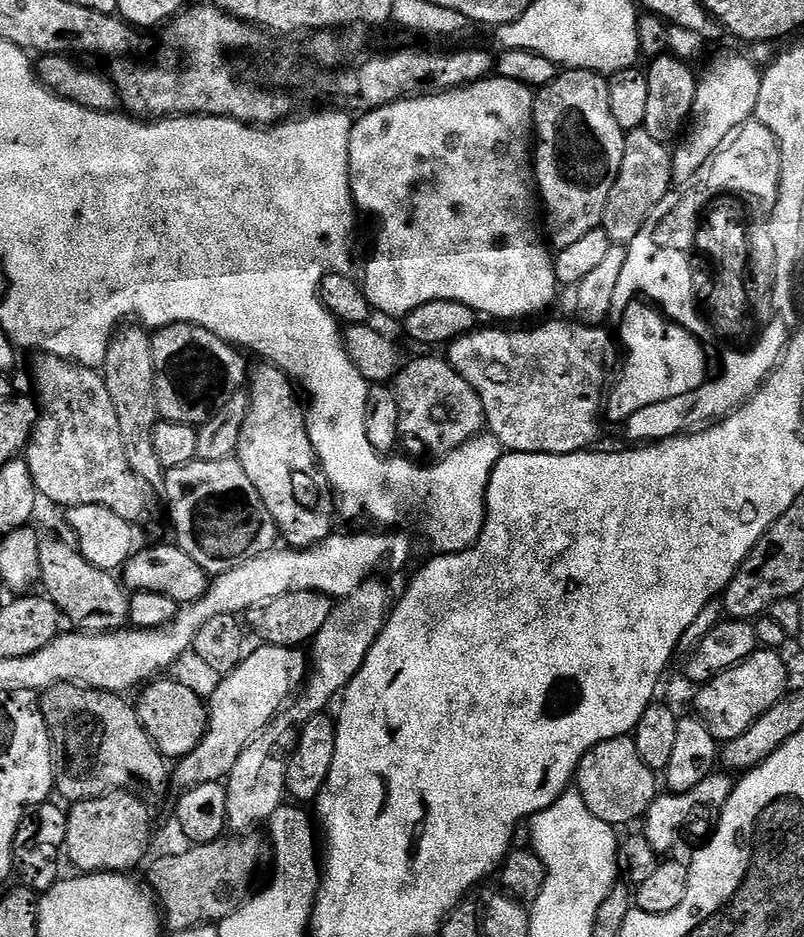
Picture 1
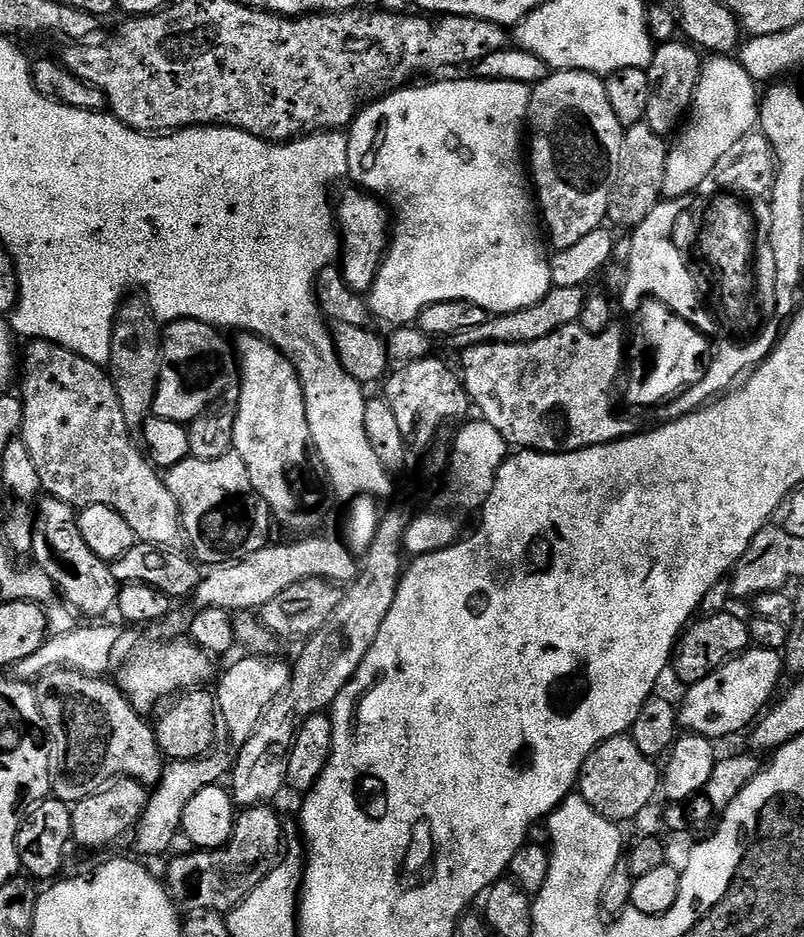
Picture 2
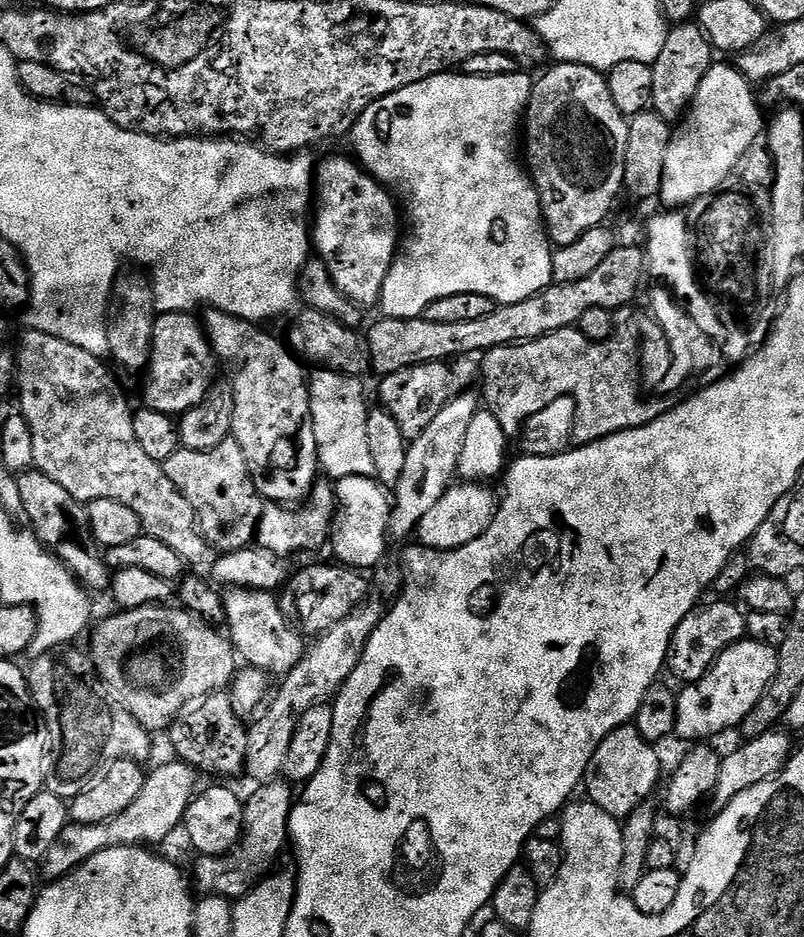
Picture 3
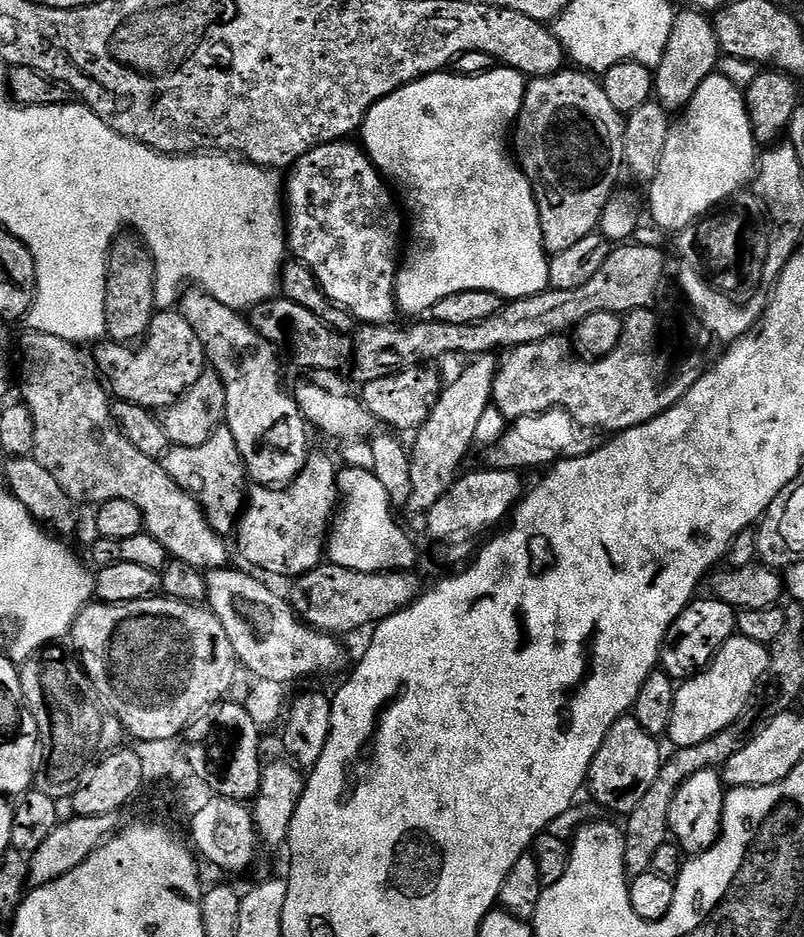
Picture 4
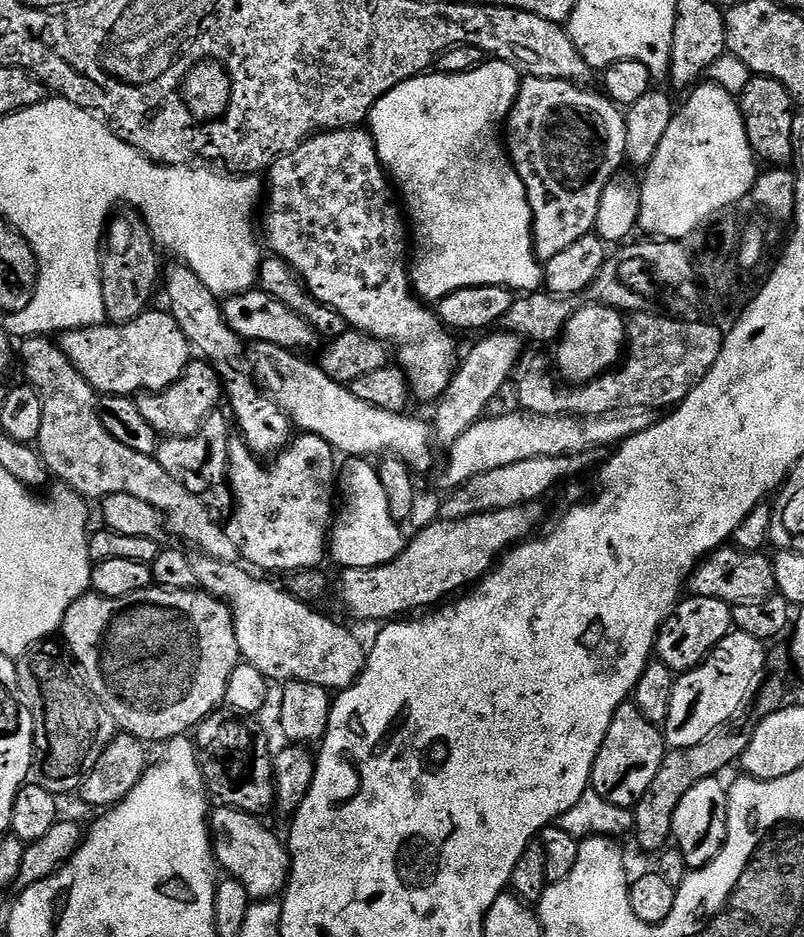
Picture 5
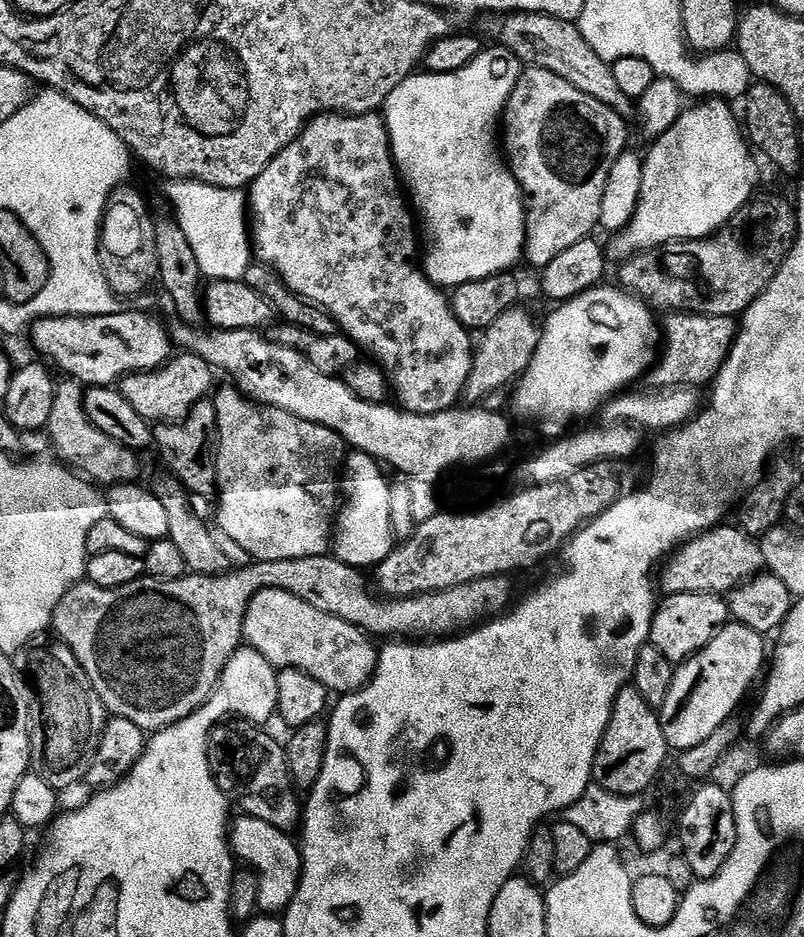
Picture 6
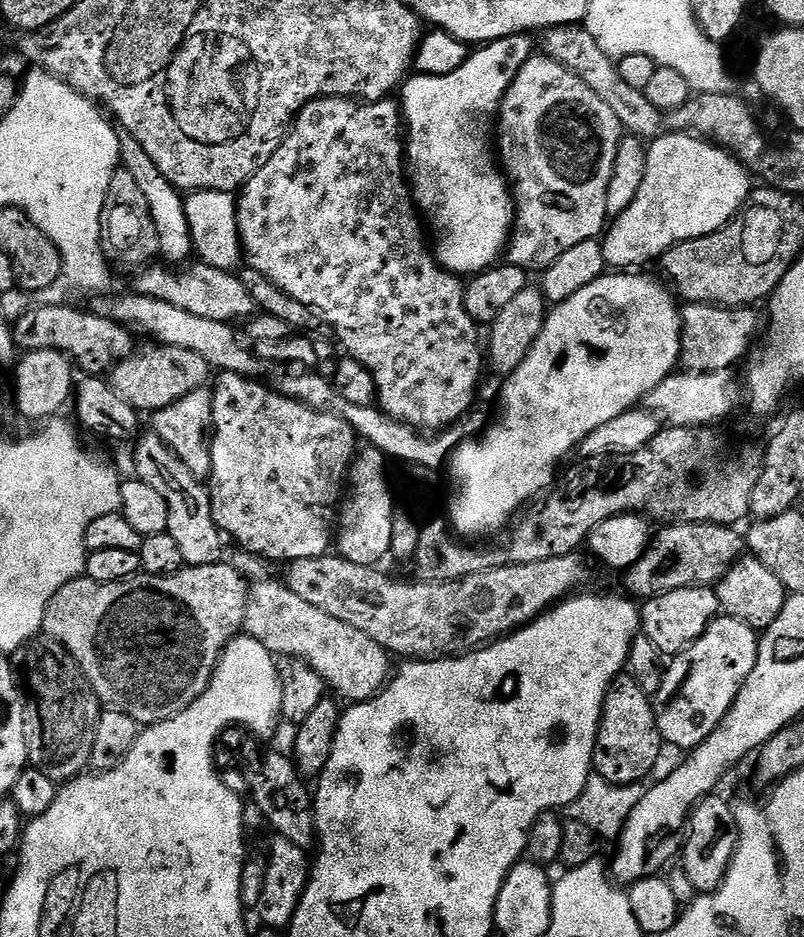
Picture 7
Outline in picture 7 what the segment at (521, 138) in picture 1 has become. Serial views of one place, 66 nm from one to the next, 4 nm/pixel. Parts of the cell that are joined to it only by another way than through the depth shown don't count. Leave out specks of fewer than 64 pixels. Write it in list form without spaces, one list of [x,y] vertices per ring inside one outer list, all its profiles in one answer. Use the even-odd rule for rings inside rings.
[[[517,34],[515,36],[507,36],[501,40],[492,40],[486,45],[477,47],[469,55],[468,60],[462,62],[462,66],[458,66],[458,70],[454,70],[454,74],[442,74],[441,76],[422,76],[416,74],[411,78],[405,79],[402,87],[399,89],[398,103],[402,109],[403,123],[406,125],[406,172],[410,177],[410,191],[417,209],[423,213],[426,220],[426,215],[428,215],[429,221],[427,220],[427,223],[430,225],[431,235],[432,232],[436,235],[436,244],[434,240],[434,255],[441,268],[445,268],[447,272],[455,272],[457,274],[482,272],[486,268],[493,267],[501,259],[502,253],[508,247],[514,219],[512,189],[502,171],[501,165],[498,163],[497,157],[494,155],[493,137],[491,140],[488,135],[491,132],[493,135],[494,121],[497,119],[500,111],[500,103],[504,100],[504,95],[508,93],[508,87],[514,82],[518,70],[522,70],[524,63],[532,59],[534,55],[532,40],[533,37],[528,34]]]

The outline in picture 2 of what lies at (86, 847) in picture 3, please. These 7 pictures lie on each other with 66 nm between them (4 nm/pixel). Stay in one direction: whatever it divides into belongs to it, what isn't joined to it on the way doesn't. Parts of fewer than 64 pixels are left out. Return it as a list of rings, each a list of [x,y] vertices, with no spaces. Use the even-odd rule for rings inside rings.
[[[213,750],[194,760],[173,760],[165,763],[160,782],[151,789],[146,810],[134,829],[136,848],[141,852],[139,855],[144,857],[160,856],[168,851],[171,853],[172,843],[175,842],[176,836],[178,840],[181,835],[182,814],[186,814],[186,806],[190,803],[190,798],[194,798],[198,790],[206,790],[206,786],[220,784],[223,776],[225,779],[231,773],[233,763],[234,756],[231,751],[228,753],[219,750]]]

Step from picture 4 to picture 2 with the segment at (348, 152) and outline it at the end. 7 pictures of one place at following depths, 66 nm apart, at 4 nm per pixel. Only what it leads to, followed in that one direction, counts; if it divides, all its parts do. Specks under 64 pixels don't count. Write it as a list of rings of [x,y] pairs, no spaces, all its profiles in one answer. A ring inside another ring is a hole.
[[[355,187],[338,200],[338,240],[342,245],[342,271],[356,292],[371,292],[374,278],[384,261],[390,243],[390,212],[377,197]]]

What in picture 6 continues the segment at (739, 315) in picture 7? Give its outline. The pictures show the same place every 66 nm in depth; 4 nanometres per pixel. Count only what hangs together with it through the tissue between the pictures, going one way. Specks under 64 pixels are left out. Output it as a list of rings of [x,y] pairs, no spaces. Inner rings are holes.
[[[701,312],[672,314],[662,324],[662,351],[646,380],[653,389],[695,389],[696,384],[711,385],[717,372],[726,362],[732,344],[736,341],[738,324],[731,316],[703,316]]]

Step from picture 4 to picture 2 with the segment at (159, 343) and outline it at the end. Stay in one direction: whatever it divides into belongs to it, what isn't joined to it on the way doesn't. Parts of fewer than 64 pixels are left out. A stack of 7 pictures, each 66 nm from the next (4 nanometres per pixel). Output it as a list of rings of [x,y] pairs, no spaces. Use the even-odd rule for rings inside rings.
[[[174,320],[166,328],[166,347],[162,352],[162,367],[160,378],[156,385],[156,397],[152,403],[153,413],[162,418],[170,418],[182,425],[189,425],[211,408],[225,392],[237,383],[238,365],[234,355],[234,348],[220,336],[211,324],[203,324],[201,320]]]

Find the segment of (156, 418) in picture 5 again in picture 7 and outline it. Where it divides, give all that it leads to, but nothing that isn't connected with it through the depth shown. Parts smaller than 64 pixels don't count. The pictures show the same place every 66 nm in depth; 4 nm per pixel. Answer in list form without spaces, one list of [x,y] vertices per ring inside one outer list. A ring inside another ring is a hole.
[[[156,344],[145,352],[137,351],[124,360],[116,361],[110,372],[110,383],[114,394],[122,398],[122,402],[130,402],[130,406],[141,414],[151,414],[178,402],[178,398],[186,398],[190,390],[198,390],[209,383],[210,369],[206,358],[194,354],[194,350],[182,350],[182,346]]]

